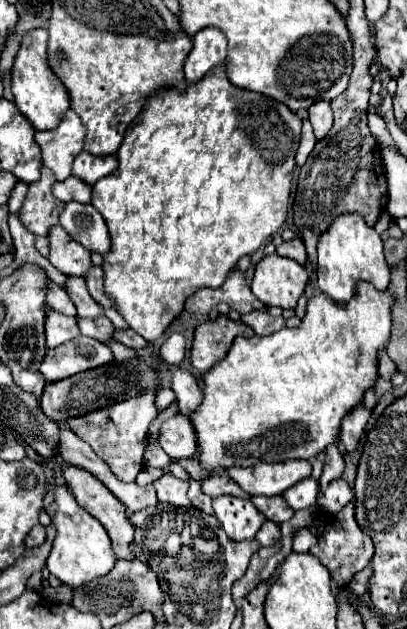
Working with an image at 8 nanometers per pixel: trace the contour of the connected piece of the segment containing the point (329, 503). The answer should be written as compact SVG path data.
M339 478L339 480L333 480L325 490L323 490L323 494L319 494L319 498L317 498L317 504L319 504L319 508L323 510L323 512L327 512L327 514L335 514L335 512L339 512L347 502L351 502L353 500L353 490L351 490L351 486L343 480L343 478Z

